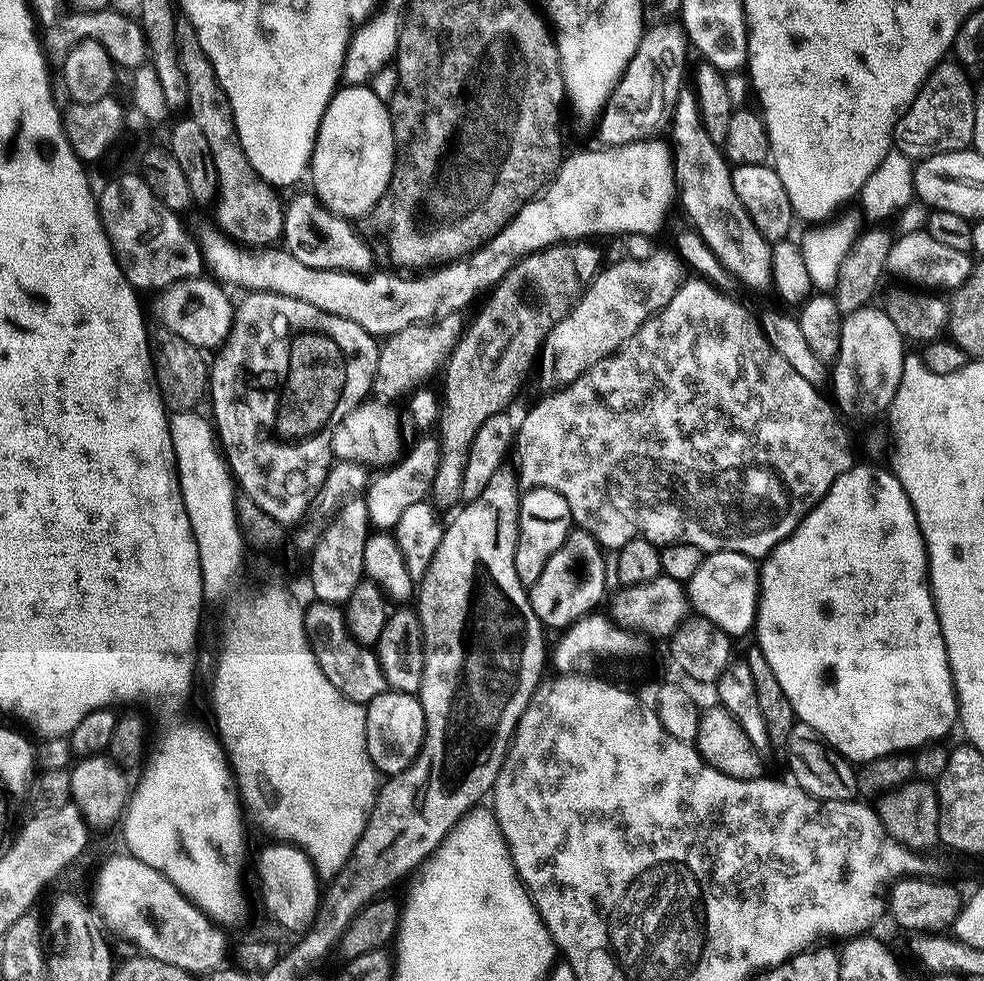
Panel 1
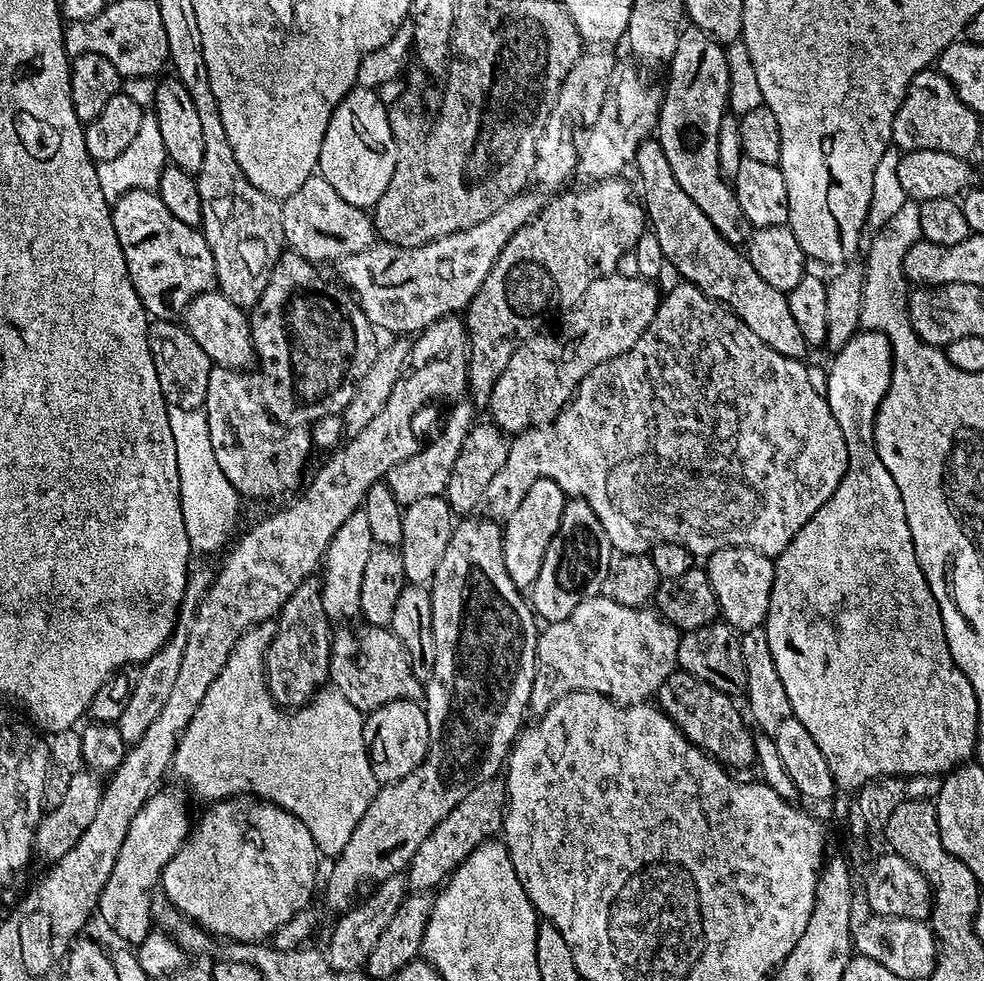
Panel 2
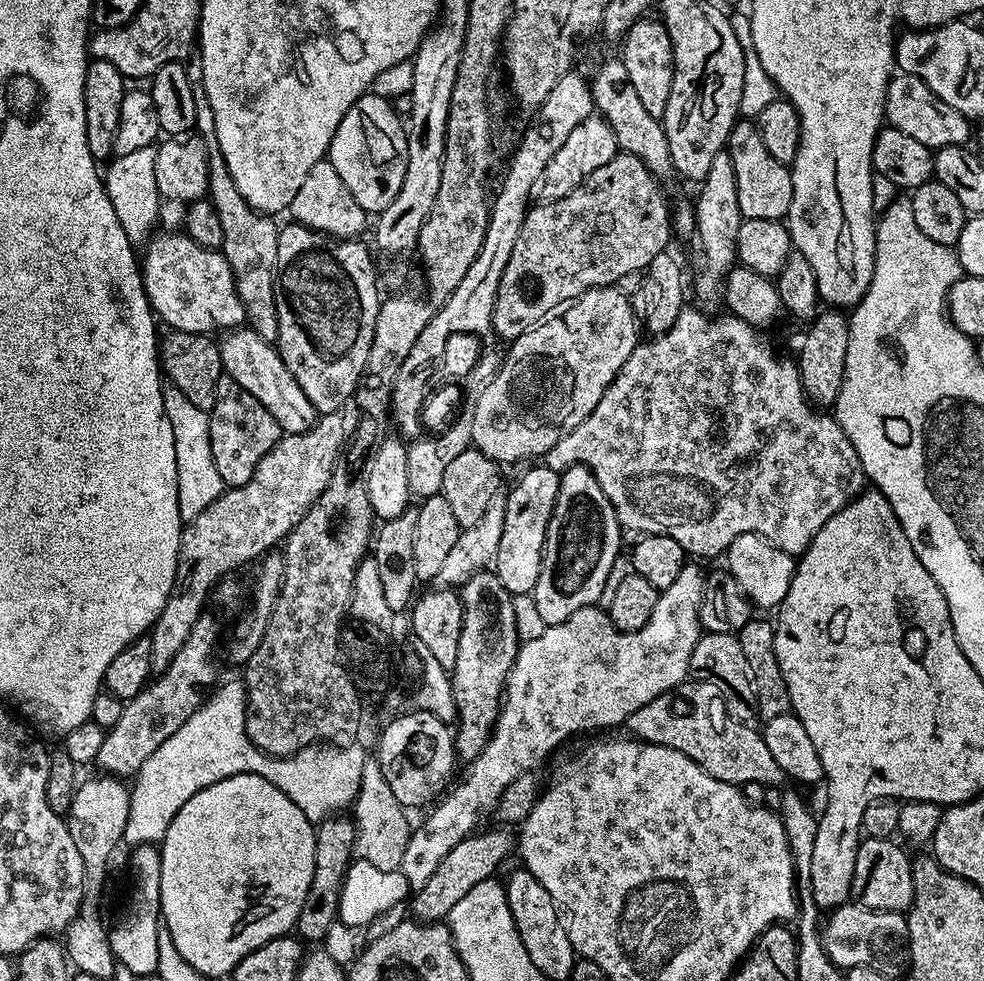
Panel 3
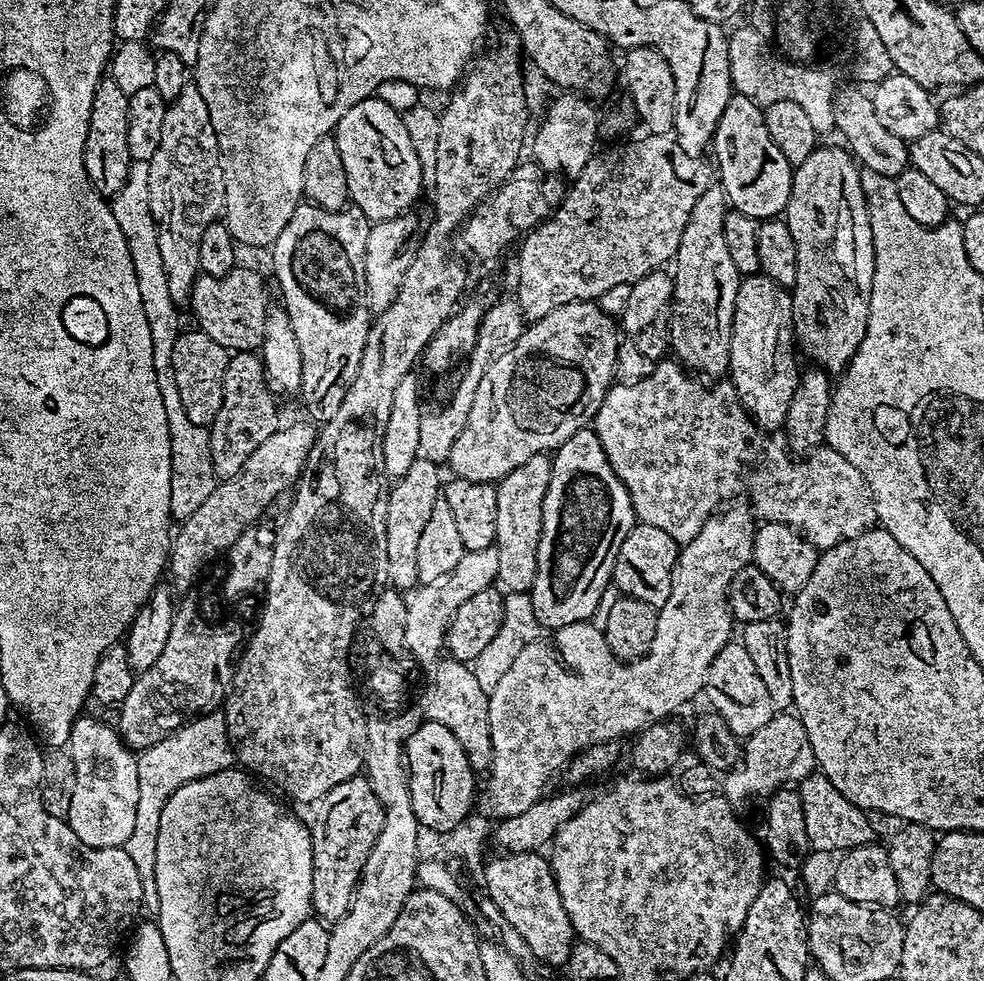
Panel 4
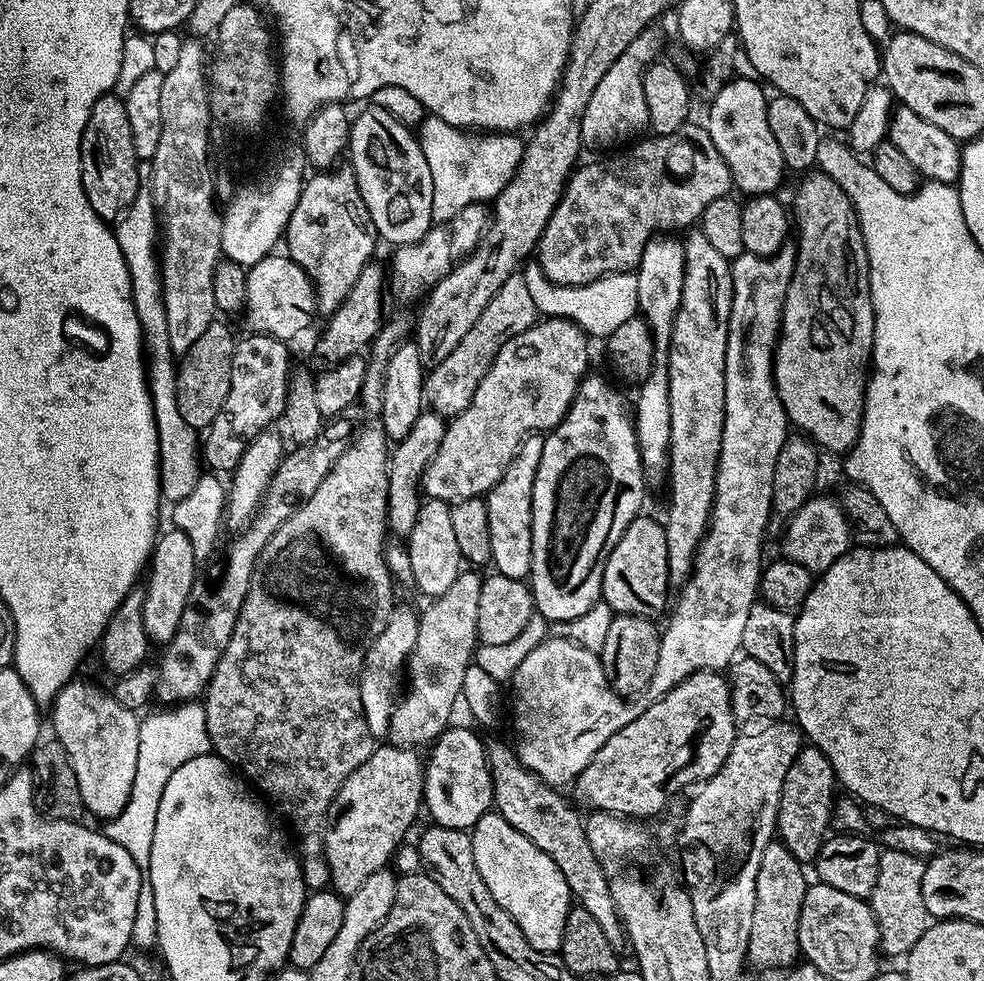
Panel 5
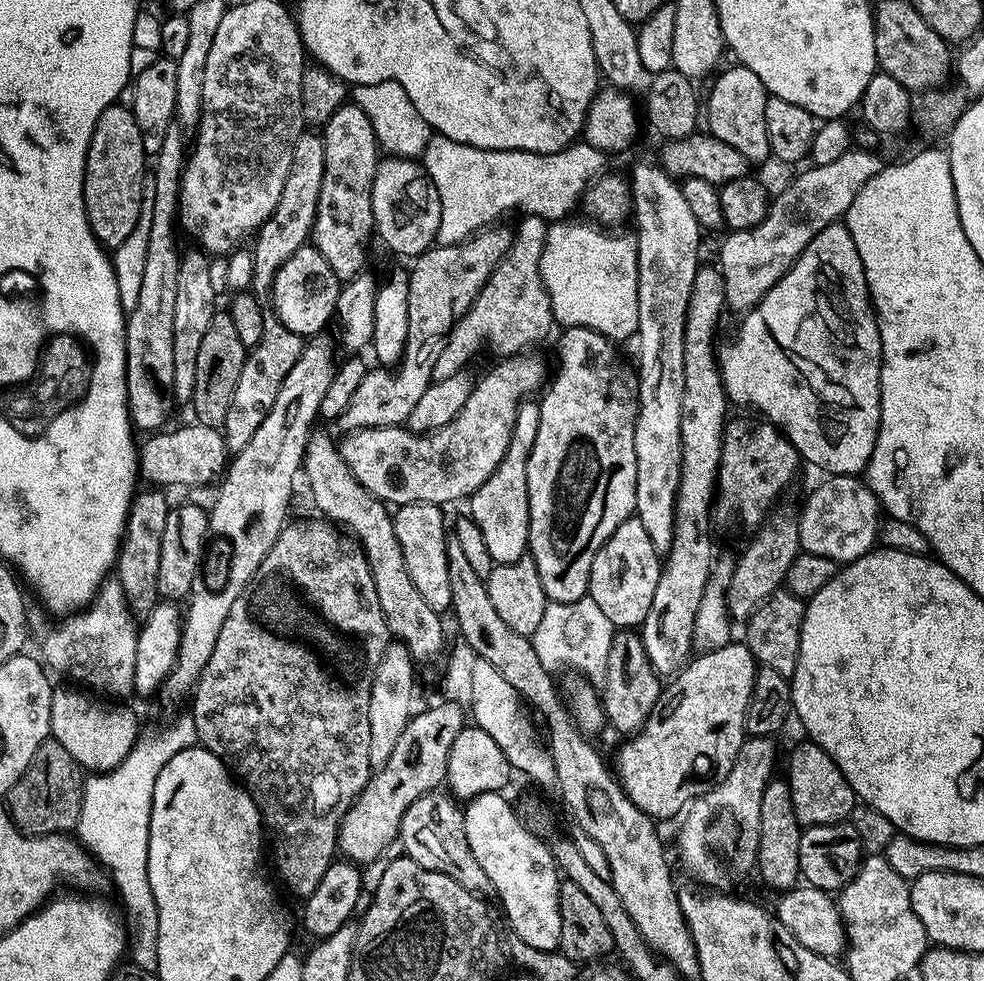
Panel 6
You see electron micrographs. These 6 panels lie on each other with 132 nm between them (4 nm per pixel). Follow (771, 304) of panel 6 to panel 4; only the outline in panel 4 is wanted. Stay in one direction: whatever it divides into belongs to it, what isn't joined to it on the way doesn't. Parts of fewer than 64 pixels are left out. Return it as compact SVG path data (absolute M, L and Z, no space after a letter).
M818 146L806 162L798 165L792 173L790 202L786 209L788 229L796 243L796 274L790 288L792 327L796 329L799 351L803 355L805 352L813 365L829 374L840 374L847 368L868 325L866 288L856 277L856 216L848 205L847 196L847 192L854 188L853 181L857 179L858 172L855 167L852 169L853 157L843 147L840 148Z

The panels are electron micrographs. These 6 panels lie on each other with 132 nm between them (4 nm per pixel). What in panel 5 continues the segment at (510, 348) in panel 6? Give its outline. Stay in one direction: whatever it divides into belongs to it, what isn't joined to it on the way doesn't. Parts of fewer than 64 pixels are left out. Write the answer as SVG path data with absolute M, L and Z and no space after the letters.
M517 274L506 278L506 282L502 282L502 290L498 290L498 294L490 298L478 322L470 326L470 334L466 334L466 338L462 338L462 342L458 342L458 346L454 346L454 350L450 350L446 358L442 358L442 362L433 364L427 369L424 377L425 405L443 418L462 414L462 410L470 406L474 398L474 390L478 390L500 347L510 338L532 327L537 320L538 313L534 306L534 298L530 298L530 290L526 286L523 275Z

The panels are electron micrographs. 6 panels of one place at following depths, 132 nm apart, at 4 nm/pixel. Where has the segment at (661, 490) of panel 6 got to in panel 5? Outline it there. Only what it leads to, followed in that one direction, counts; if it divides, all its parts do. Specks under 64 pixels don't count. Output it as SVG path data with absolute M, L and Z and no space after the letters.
M653 238L644 248L640 263L634 269L638 282L638 312L648 324L653 338L653 369L639 385L634 408L636 444L640 448L640 462L645 469L663 469L668 462L670 446L670 382L668 381L668 351L672 341L672 327L681 308L684 293L684 244L676 238Z

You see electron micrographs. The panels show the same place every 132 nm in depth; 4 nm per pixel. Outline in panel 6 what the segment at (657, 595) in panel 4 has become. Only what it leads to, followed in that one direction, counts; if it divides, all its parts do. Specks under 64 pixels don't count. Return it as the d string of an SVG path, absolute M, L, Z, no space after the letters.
M634 514L622 522L622 526L618 526L618 530L614 530L614 534L598 550L590 566L588 596L598 602L602 614L606 614L617 629L635 629L643 625L650 602L654 602L661 567L661 557L654 550L642 522Z

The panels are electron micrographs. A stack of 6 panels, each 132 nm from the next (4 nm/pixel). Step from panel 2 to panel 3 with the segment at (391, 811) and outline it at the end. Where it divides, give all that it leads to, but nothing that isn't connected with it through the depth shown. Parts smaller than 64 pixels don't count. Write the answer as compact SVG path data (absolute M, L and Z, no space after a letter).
M481 570L468 577L458 589L464 607L464 621L458 638L458 658L450 669L458 719L454 724L456 754L461 761L477 760L492 738L500 705L508 686L508 675L522 643L515 625L513 596L495 571Z

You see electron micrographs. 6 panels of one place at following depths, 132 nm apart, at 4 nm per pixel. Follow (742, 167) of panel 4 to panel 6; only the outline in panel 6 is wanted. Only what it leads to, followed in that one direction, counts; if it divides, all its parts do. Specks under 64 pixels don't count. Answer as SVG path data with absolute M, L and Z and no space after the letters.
M743 66L735 67L726 69L724 73L722 73L723 71L719 73L721 76L712 90L708 105L706 105L709 116L709 133L717 136L722 142L726 142L726 146L734 146L734 150L738 150L738 154L742 154L750 162L769 159L770 138L766 134L766 102L770 94L764 89L764 83L760 81L758 74L754 74Z

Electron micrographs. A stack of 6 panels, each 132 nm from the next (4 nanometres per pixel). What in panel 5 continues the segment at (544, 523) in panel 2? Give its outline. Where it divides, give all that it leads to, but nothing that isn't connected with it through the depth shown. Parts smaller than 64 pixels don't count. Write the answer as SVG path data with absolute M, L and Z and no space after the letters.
M543 435L526 437L520 443L510 466L506 466L500 481L486 493L490 518L491 563L496 564L495 571L499 575L511 580L524 580L532 571L532 495L543 445Z

